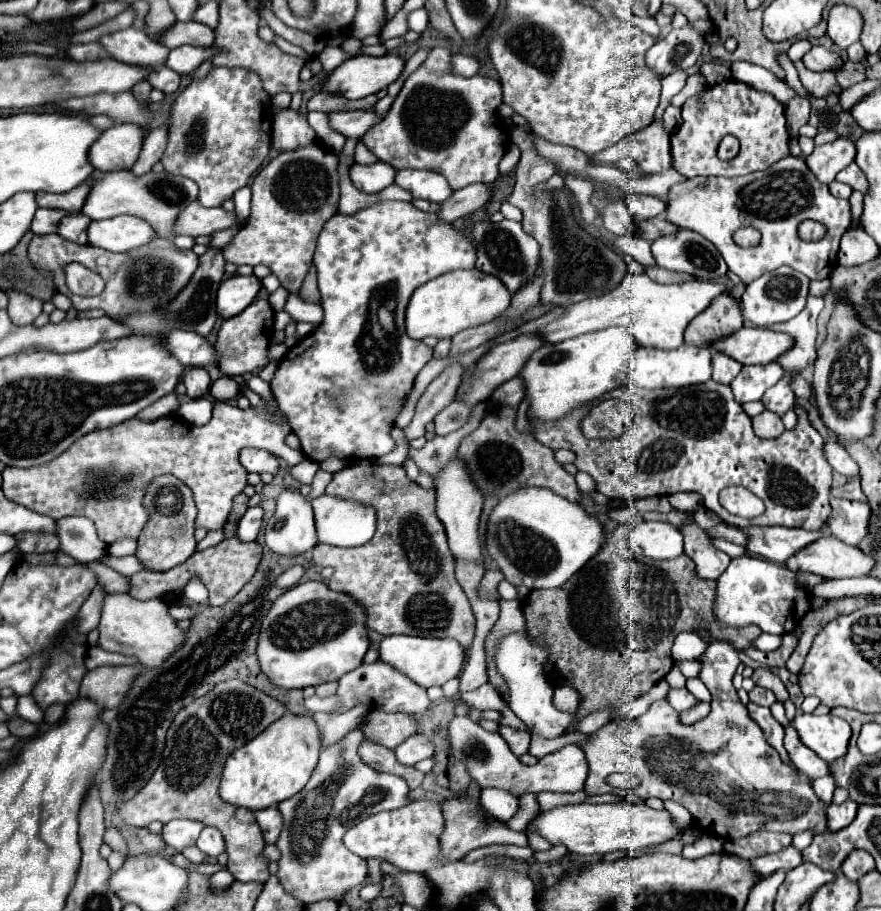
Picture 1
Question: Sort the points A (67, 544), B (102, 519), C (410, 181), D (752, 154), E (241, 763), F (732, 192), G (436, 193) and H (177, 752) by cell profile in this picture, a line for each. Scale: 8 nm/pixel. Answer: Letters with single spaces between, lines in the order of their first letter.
A
B
C G
D
E
F
H

